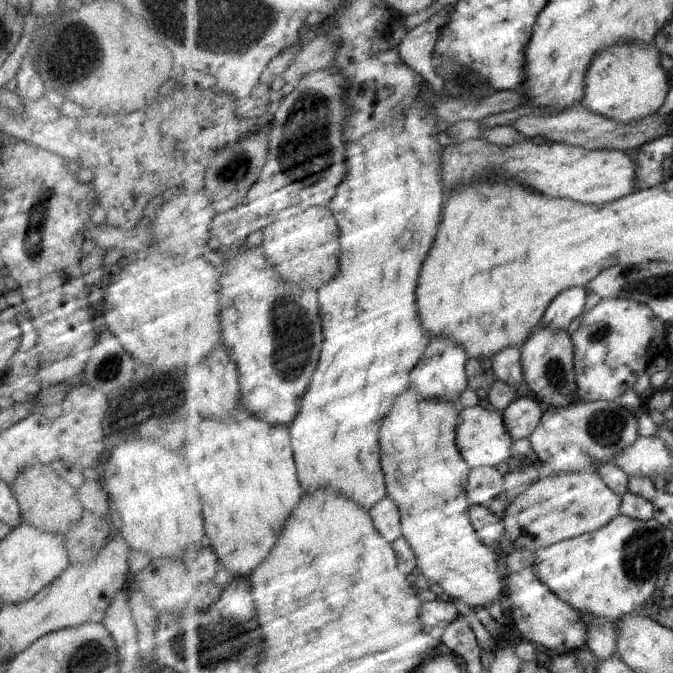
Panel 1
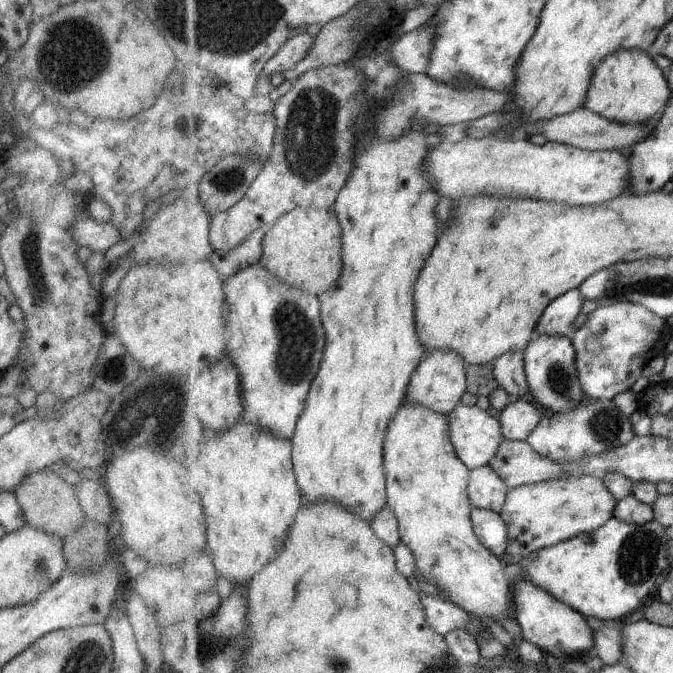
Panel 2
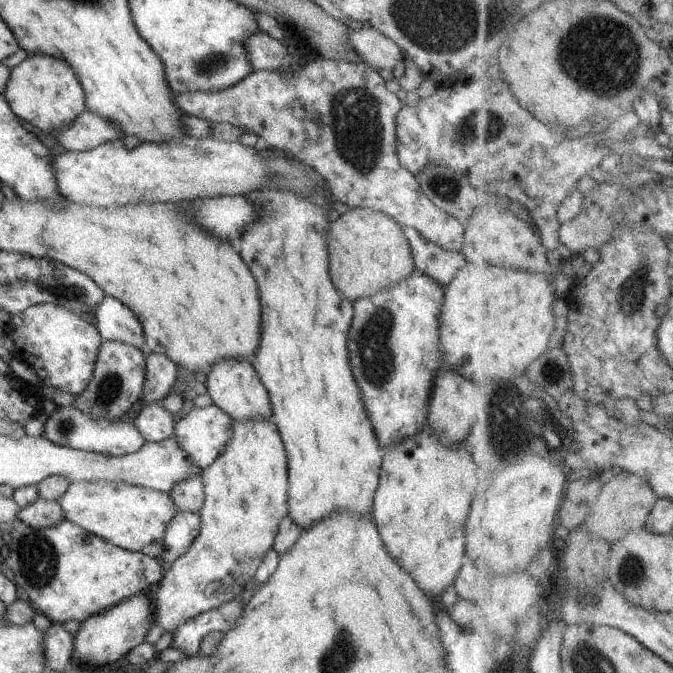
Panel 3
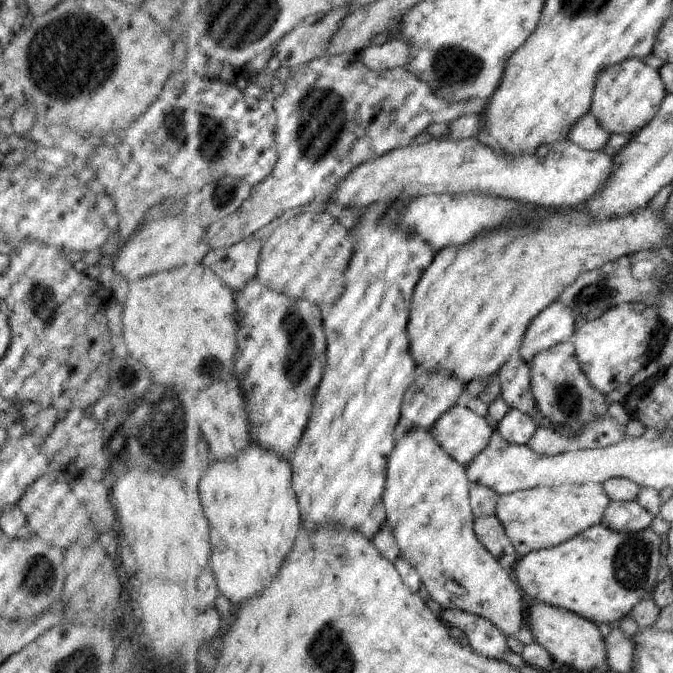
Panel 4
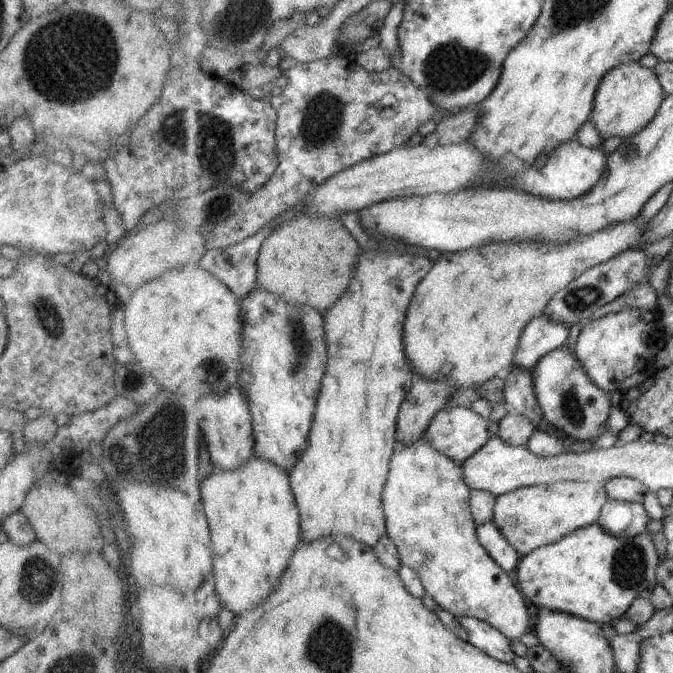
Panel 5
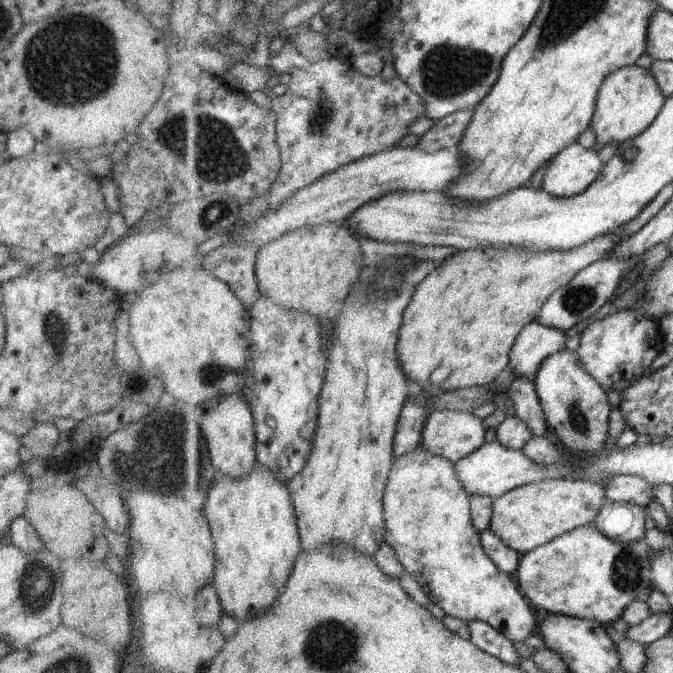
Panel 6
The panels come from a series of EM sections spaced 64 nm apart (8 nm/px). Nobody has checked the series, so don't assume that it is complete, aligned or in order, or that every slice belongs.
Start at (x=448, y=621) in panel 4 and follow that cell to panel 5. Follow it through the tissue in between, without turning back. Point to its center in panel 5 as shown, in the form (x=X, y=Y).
(x=483, y=635)

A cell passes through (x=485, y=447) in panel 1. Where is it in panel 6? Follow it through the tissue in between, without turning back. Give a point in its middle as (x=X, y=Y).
(x=453, y=435)

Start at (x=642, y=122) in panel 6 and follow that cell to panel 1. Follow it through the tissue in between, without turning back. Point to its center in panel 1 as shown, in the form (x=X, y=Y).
(x=627, y=82)

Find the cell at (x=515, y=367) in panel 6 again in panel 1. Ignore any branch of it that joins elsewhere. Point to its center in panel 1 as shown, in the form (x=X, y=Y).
(x=562, y=312)

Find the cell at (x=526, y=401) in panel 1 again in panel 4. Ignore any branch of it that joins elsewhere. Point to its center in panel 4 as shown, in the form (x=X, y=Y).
(x=518, y=428)

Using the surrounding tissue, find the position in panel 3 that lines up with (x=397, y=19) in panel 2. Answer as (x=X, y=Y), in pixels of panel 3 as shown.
(x=275, y=19)

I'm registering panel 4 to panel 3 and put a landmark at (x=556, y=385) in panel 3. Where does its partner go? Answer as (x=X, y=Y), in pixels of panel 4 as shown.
(x=116, y=385)

